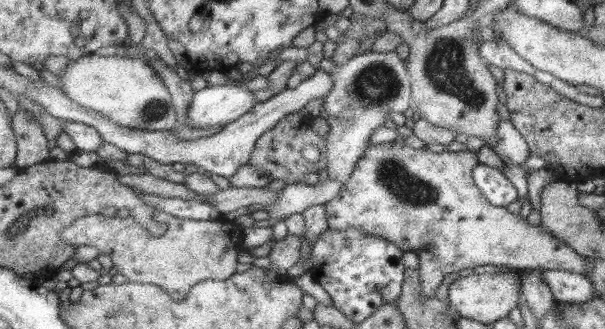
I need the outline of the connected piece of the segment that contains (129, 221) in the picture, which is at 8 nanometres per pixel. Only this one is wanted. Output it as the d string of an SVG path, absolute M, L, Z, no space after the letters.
M156 211L152 218L165 225L162 236L151 236L131 215L124 218L86 214L67 228L59 238L71 247L90 246L111 258L113 268L129 283L153 284L171 300L183 300L201 280L226 280L235 273L237 253L242 250L242 228L229 220L186 219Z

